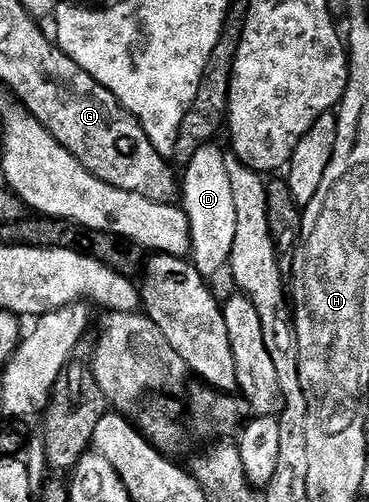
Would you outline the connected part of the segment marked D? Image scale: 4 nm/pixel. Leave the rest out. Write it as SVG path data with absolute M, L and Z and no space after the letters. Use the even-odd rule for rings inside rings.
M212 142L198 148L193 158L186 160L183 176L181 172L181 207L189 218L191 231L189 260L205 278L212 278L228 267L237 234L237 211L233 206L226 155L217 145Z

